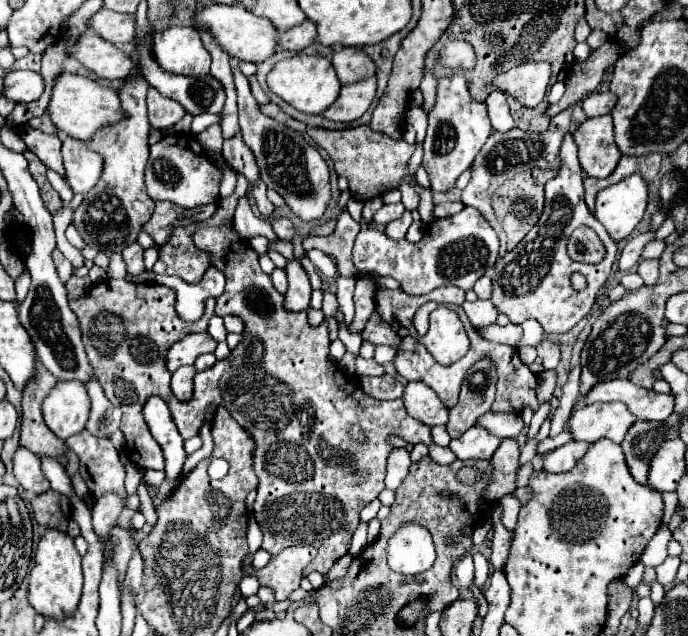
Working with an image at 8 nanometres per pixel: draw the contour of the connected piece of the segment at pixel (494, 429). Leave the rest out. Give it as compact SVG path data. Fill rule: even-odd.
M486 413L478 419L478 425L490 429L490 433L502 439L516 439L524 429L522 417L510 413Z

